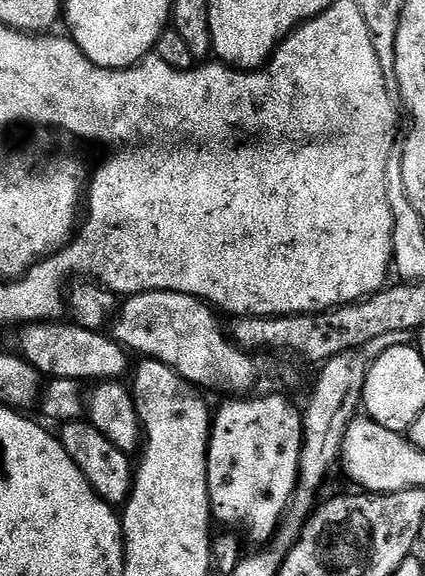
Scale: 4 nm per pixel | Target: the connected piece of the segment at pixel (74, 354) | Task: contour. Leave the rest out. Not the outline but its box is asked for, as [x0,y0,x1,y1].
[17,321,132,381]

